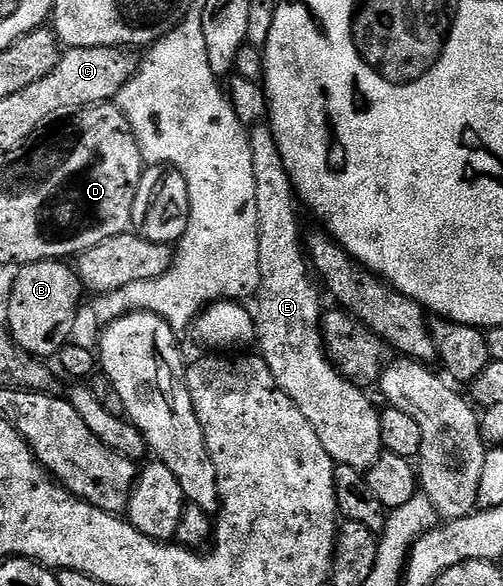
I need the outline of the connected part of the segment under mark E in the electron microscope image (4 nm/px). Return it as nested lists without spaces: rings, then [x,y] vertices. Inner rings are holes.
[[[266,125],[255,126],[253,130],[250,131],[250,144],[252,145],[252,177],[256,177],[256,221],[258,222],[258,240],[260,241],[260,285],[258,286],[256,296],[256,302],[258,302],[258,311],[256,307],[256,347],[259,347],[257,350],[260,352],[260,358],[268,365],[268,369],[272,369],[272,377],[276,377],[276,385],[280,385],[280,389],[284,389],[284,393],[288,393],[288,397],[292,397],[292,401],[300,409],[300,413],[304,413],[304,417],[308,417],[312,429],[316,429],[316,437],[320,437],[320,445],[324,445],[324,449],[328,449],[328,453],[333,457],[335,464],[343,467],[351,467],[352,469],[365,473],[369,471],[372,465],[376,465],[378,458],[384,454],[382,438],[380,437],[379,408],[374,408],[373,405],[370,404],[369,397],[366,396],[369,394],[367,394],[363,388],[349,383],[348,380],[334,368],[326,355],[326,347],[322,344],[322,313],[324,304],[322,304],[321,297],[318,296],[320,287],[316,282],[315,276],[312,274],[312,268],[304,250],[302,227],[298,224],[300,203],[295,196],[292,181],[288,177],[288,169],[284,169],[284,157],[280,157],[280,145],[276,145],[274,132]]]

